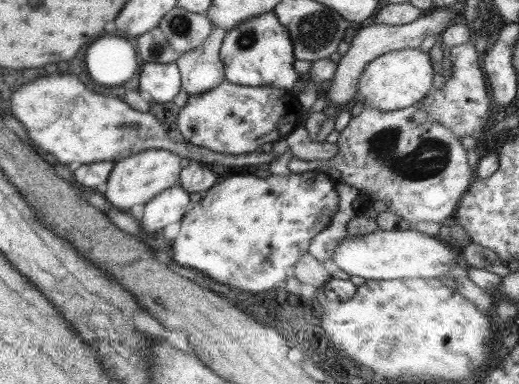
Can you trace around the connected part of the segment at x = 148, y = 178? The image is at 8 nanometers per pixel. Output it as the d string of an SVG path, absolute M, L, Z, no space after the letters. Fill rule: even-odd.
M146 149L138 154L132 154L114 164L106 180L107 189L104 197L112 206L122 210L146 205L164 190L180 185L181 159L176 153L162 149Z

